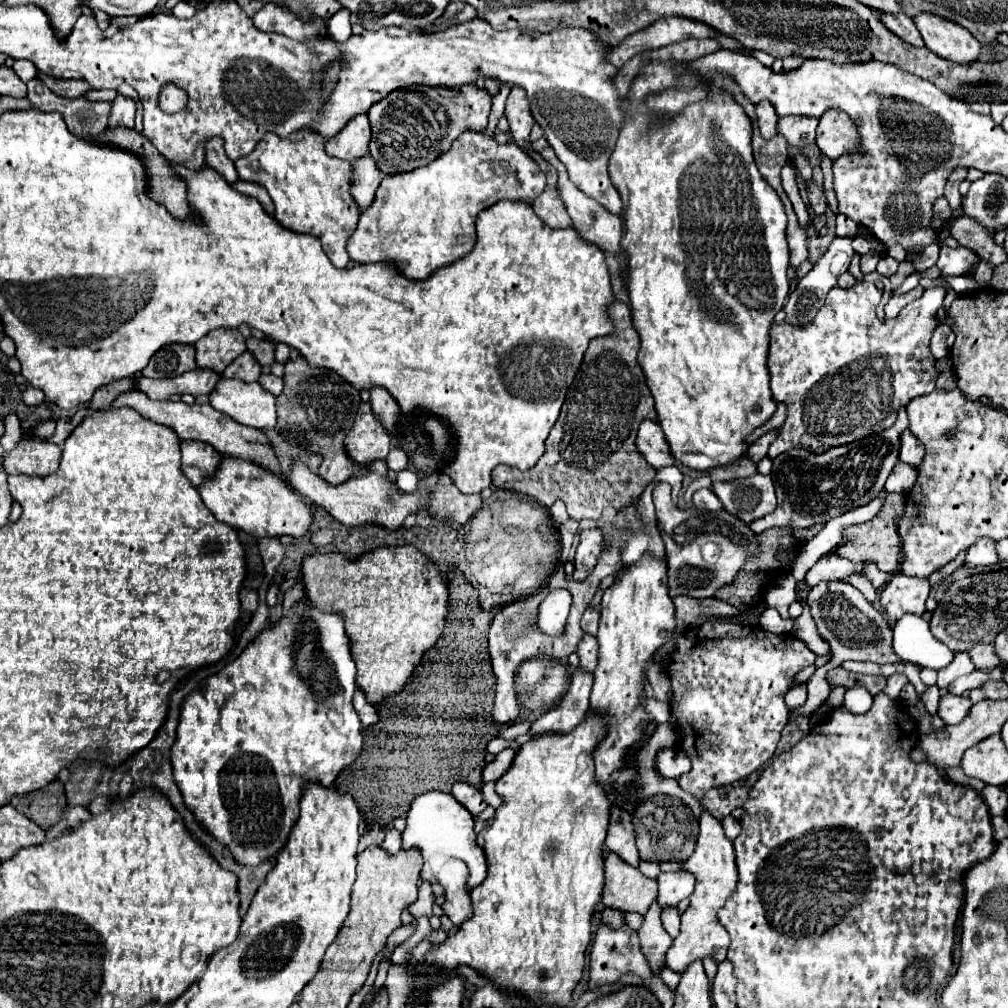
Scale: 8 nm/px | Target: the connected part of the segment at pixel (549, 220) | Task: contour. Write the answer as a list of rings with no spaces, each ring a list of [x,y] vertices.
[[[532,156],[532,160],[546,174],[546,188],[532,202],[534,212],[552,228],[568,228],[570,216],[564,212],[564,204],[562,204],[562,200],[558,198],[558,192],[556,192],[556,170],[542,156]]]

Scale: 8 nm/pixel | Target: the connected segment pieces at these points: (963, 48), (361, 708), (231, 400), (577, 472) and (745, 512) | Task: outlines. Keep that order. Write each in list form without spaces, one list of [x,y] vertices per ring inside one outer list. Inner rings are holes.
[[[928,14],[914,18],[914,22],[926,48],[936,56],[956,64],[970,64],[980,58],[982,46],[976,38],[970,36],[966,28],[960,28],[950,20],[940,20],[940,16]]]
[[[356,690],[356,692],[354,692],[352,704],[354,704],[354,710],[358,712],[360,722],[362,722],[362,726],[364,726],[364,728],[368,728],[368,726],[372,726],[372,724],[376,724],[376,722],[378,722],[376,708],[374,708],[372,704],[368,704],[368,702],[366,702],[366,696],[364,696],[360,690]]]
[[[220,378],[216,388],[210,394],[210,406],[220,412],[226,412],[230,418],[234,418],[236,422],[250,426],[250,428],[270,430],[276,426],[276,398],[272,398],[272,394],[268,394],[268,392],[262,392],[258,382],[244,384],[240,380]]]
[[[616,300],[610,306],[610,316],[616,332],[592,340],[538,464],[526,472],[500,464],[492,472],[492,484],[496,488],[532,496],[546,508],[562,500],[570,518],[578,522],[584,518],[598,520],[606,506],[616,510],[632,506],[654,480],[654,468],[640,456],[634,444],[640,422],[644,418],[658,420],[644,372],[636,360],[638,332],[632,326],[626,304]]]
[[[760,472],[748,478],[714,482],[712,490],[722,500],[726,512],[744,520],[746,524],[774,512],[776,508],[772,478],[762,476]]]

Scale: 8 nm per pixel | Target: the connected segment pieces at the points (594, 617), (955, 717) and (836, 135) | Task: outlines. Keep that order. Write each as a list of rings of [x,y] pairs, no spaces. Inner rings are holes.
[[[588,608],[582,616],[582,630],[596,636],[596,630],[598,630],[598,622],[600,622],[600,612],[598,610],[592,610]]]
[[[944,694],[940,700],[940,718],[946,724],[958,724],[964,720],[964,716],[968,716],[972,708],[972,700],[968,696],[948,696]]]
[[[828,110],[818,124],[816,146],[824,156],[836,160],[844,154],[860,152],[860,134],[856,124],[844,112]]]

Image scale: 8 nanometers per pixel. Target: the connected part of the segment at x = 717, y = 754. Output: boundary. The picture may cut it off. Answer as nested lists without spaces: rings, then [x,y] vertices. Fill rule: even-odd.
[[[706,620],[702,628],[678,634],[676,652],[672,652],[670,658],[666,670],[674,692],[670,702],[672,714],[678,718],[676,726],[682,732],[680,748],[688,752],[692,760],[692,770],[684,774],[678,784],[684,792],[700,798],[712,788],[746,778],[774,756],[780,732],[788,722],[784,694],[790,690],[794,674],[812,666],[816,654],[810,652],[802,640],[790,638],[790,634],[770,634],[762,628],[742,626],[736,620]]]

